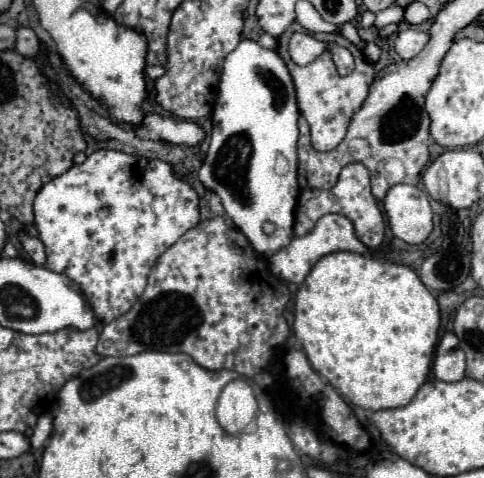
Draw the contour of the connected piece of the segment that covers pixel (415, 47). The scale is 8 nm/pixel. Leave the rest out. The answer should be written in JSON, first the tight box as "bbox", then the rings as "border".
{"bbox":[394,29,429,61],"border":[[[402,29],[398,33],[396,41],[394,41],[394,49],[396,49],[396,53],[403,60],[408,61],[422,51],[422,47],[426,45],[426,41],[428,40],[429,35],[426,35],[424,31],[418,31],[418,29]]]}

